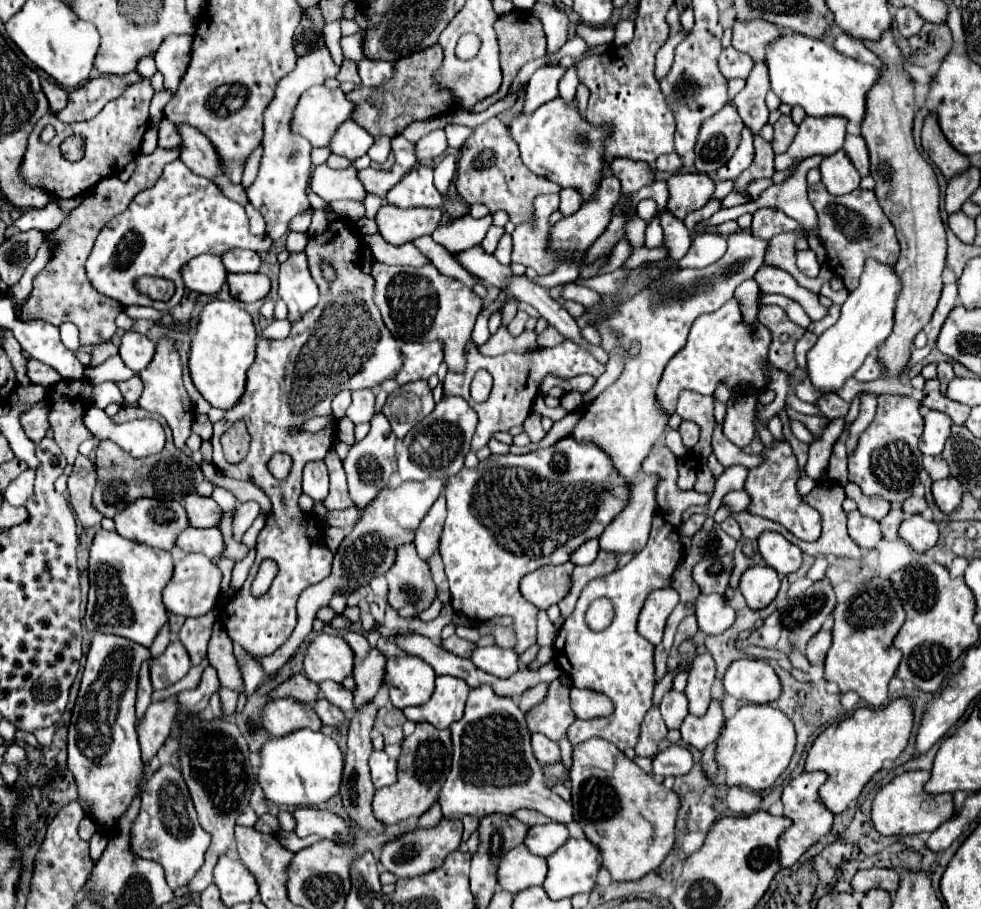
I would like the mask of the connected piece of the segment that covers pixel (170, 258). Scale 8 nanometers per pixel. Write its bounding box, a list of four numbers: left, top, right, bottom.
[85,160,271,312]

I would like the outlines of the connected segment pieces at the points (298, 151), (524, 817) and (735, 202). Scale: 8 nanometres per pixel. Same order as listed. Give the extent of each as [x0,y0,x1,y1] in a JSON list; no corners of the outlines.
[[247,48,339,238],[513,810,551,828],[723,192,753,208]]

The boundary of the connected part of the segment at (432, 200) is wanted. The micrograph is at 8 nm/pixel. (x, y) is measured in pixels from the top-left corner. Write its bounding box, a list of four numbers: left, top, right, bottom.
[387,166,469,220]

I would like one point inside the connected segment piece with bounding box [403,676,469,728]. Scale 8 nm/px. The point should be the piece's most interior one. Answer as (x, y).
(446, 706)

